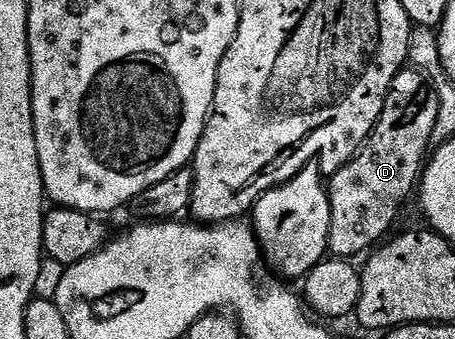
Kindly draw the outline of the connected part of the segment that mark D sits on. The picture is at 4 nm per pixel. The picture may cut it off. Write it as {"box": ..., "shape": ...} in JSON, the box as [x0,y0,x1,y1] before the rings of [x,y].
{"box":[327,69,438,261],"shape":[[[404,69],[397,73],[397,77],[393,77],[393,85],[385,101],[385,109],[381,109],[381,117],[377,121],[375,130],[367,138],[359,154],[330,176],[327,196],[331,206],[331,220],[327,249],[332,256],[351,261],[356,258],[354,255],[361,254],[362,256],[370,252],[380,241],[388,238],[387,230],[394,225],[399,210],[407,203],[407,198],[410,195],[412,198],[422,176],[425,160],[432,146],[433,125],[437,125],[438,104],[437,89],[433,89],[433,85],[428,81],[427,74],[423,70]]]}

